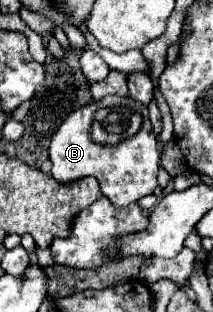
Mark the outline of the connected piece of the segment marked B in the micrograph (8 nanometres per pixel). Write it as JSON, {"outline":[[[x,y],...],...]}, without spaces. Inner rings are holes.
{"outline":[[[108,96],[100,102],[92,102],[88,106],[82,106],[74,110],[58,128],[58,132],[52,136],[50,142],[50,162],[52,162],[52,178],[56,182],[70,184],[74,180],[94,176],[100,184],[102,194],[112,202],[112,206],[122,208],[132,202],[138,202],[140,198],[148,196],[154,192],[158,186],[158,162],[160,162],[160,150],[158,142],[152,134],[150,118],[148,118],[148,108],[144,104],[132,100],[132,98],[120,98],[120,96]],[[100,108],[108,108],[114,112],[124,112],[124,116],[134,116],[138,114],[142,118],[140,128],[132,134],[122,138],[118,144],[98,144],[92,140],[92,122],[94,114]]]}

